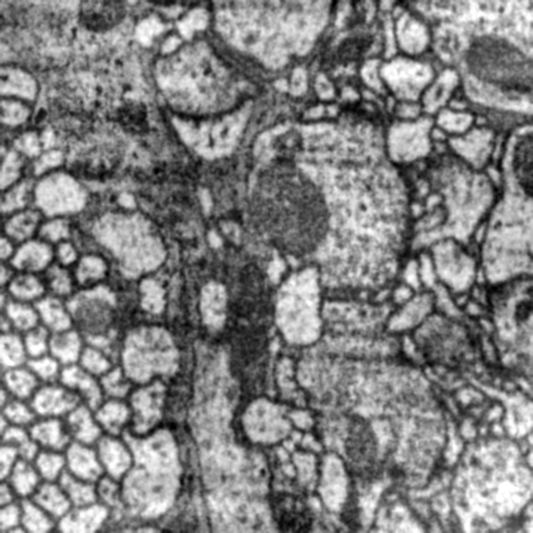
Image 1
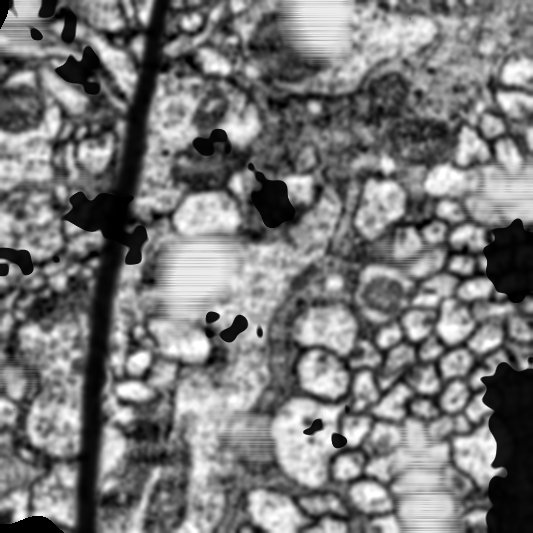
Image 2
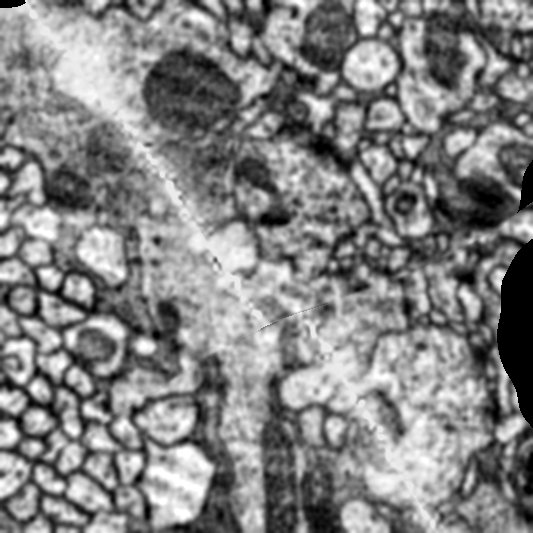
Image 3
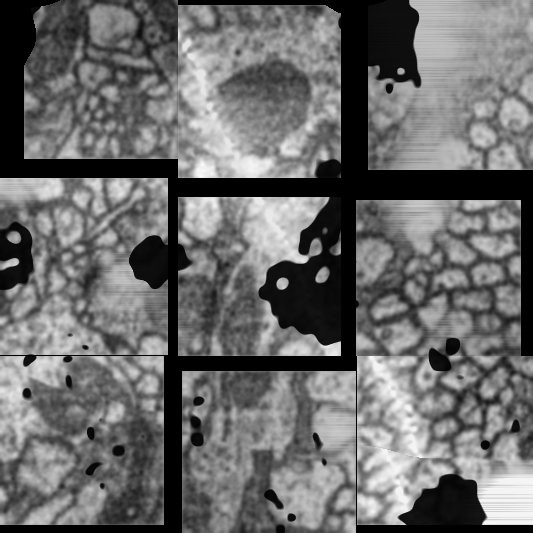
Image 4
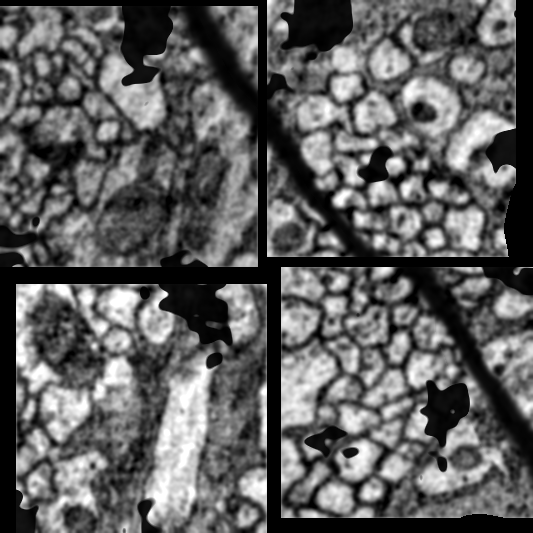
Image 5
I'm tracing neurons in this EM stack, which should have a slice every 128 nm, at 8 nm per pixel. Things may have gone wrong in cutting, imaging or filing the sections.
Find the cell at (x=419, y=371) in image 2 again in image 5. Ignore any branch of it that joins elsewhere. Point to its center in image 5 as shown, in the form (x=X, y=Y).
(x=391, y=292)

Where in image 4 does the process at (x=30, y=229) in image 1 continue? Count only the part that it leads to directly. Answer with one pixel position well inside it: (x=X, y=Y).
(x=456, y=253)

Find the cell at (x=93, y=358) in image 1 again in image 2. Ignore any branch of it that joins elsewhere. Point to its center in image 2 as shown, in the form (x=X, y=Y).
(x=386, y=336)

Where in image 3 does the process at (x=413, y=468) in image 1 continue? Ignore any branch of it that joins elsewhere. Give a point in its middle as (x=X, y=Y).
(x=348, y=305)

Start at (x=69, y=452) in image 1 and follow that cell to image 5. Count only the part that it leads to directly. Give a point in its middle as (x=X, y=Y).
(x=372, y=365)

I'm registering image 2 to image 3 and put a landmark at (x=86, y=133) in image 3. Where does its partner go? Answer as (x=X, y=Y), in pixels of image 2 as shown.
(x=405, y=82)

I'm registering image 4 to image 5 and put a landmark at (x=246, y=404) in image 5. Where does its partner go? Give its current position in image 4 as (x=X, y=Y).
(x=249, y=472)

